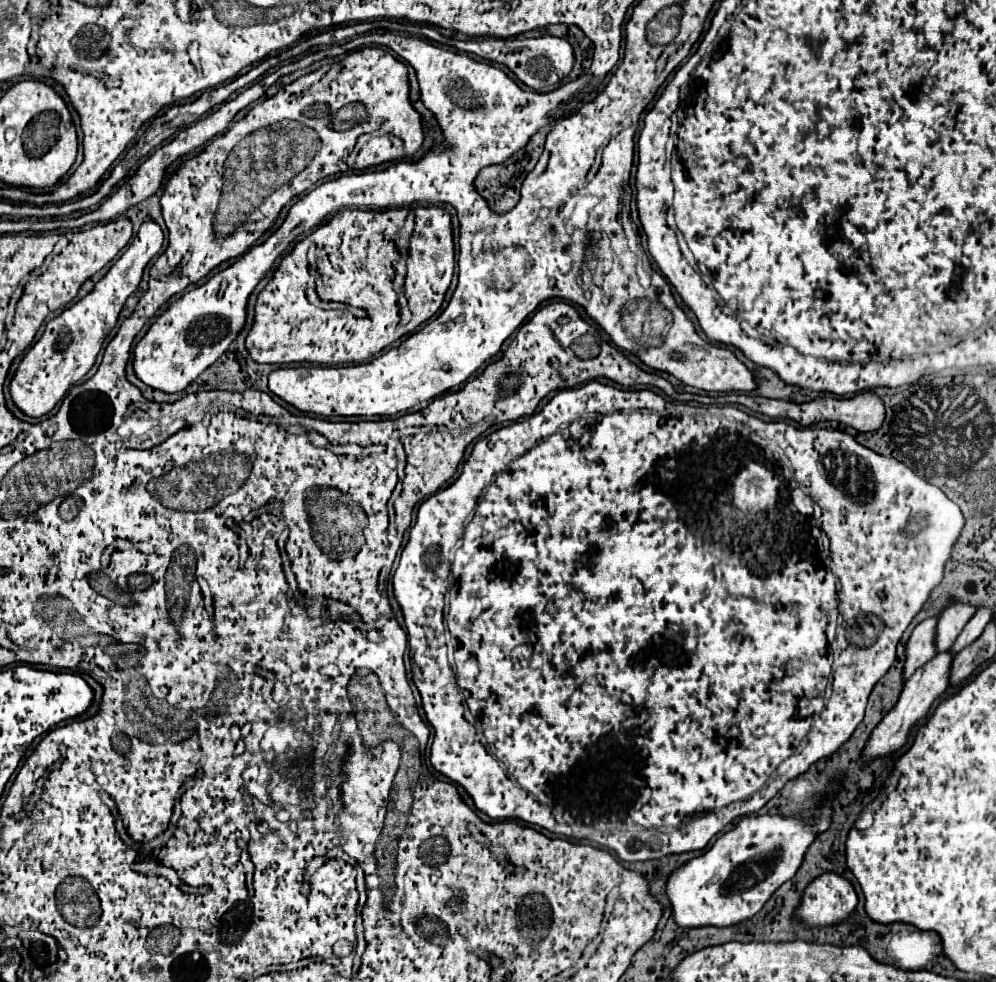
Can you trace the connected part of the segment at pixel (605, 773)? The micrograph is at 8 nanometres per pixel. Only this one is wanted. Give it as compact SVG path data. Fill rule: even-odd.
M589 381L583 387L557 391L555 397L539 413L535 413L531 417L525 417L525 419L521 419L521 421L517 421L517 423L513 423L509 427L503 427L503 429L483 437L481 441L477 441L475 447L473 447L473 453L469 455L469 459L463 465L461 475L457 477L457 481L453 481L449 487L433 493L429 499L425 499L421 503L421 507L417 511L417 521L415 521L411 533L409 533L409 543L405 545L405 549L401 553L399 567L397 567L395 575L393 575L393 591L395 591L395 599L399 601L399 605L403 609L405 629L407 629L407 637L409 637L409 649L411 649L411 655L413 655L413 683L417 685L417 689L421 693L427 721L435 729L435 739L433 739L429 761L447 779L451 779L453 783L459 783L473 797L475 807L479 811L483 811L485 815L489 815L491 819L517 819L517 821L523 821L523 823L529 823L529 825L539 825L539 827L543 827L543 829L547 829L551 833L561 833L561 835L567 835L567 837L573 837L573 839L587 839L587 841L593 841L593 843L599 843L603 847L613 849L621 861L647 861L647 859L661 859L661 857L671 855L671 853L699 851L719 831L723 831L735 819L745 817L749 813L757 813L787 781L791 781L797 775L805 773L815 761L819 761L823 757L829 757L833 751L837 751L853 735L857 725L863 721L865 705L867 705L867 699L869 699L869 693L871 693L873 685L887 673L887 669L895 661L897 643L901 641L903 631L909 627L913 617L921 611L921 607L927 601L931 589L941 581L943 567L945 567L945 563L947 563L947 559L951 555L951 547L953 547L955 539L961 535L963 525L965 525L965 519L961 515L959 505L953 503L939 487L933 487L931 483L923 481L907 465L899 463L897 459L877 455L875 451L859 445L853 439L853 435L849 435L849 433L839 429L831 430L812 427L799 429L784 421L764 421L730 404L695 407L689 403L667 401L665 397L653 393L651 389L621 391L621 389L613 387L613 385L603 385L599 381ZM471 513L473 513L473 519L465 527L465 521L467 521L467 517ZM459 539L463 541L463 545L457 549L455 559L451 563L449 561L449 553L457 545ZM445 595L449 597L447 627L445 627ZM445 629L449 629L451 637L457 641L457 647L455 647L455 653L453 653L455 655L455 667L457 667L455 673L453 673L453 669L449 665L449 659L447 659ZM463 695L467 699L469 711L477 717L475 725L467 723L465 717L463 717L463 713L465 713ZM815 721L819 721L819 727L811 731L811 727L815 727L813 725ZM605 813L609 817L607 821L603 819Z

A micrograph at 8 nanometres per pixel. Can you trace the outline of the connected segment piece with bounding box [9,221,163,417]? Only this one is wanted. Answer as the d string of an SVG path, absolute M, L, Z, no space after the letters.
M145 221L131 245L127 247L127 251L107 271L111 273L111 277L105 275L87 297L83 297L79 303L71 305L71 309L65 309L61 315L47 323L43 335L25 353L9 383L11 399L25 415L47 415L63 399L63 395L87 375L87 371L93 367L97 359L97 353L102 348L105 337L115 327L119 311L123 309L127 297L137 289L137 283L142 280L145 267L159 253L161 245L161 227L153 221Z

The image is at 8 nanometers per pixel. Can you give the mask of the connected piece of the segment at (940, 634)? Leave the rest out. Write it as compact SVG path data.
M953 603L941 613L939 625L937 625L937 643L935 643L937 651L951 649L951 645L955 643L955 639L959 637L959 633L967 625L967 621L975 615L975 611L977 611L977 607L973 607L973 605Z

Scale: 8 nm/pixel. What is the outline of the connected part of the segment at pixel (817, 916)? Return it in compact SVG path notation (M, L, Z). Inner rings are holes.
M825 873L815 879L801 899L797 917L807 925L831 925L845 921L857 905L857 893L845 877Z

